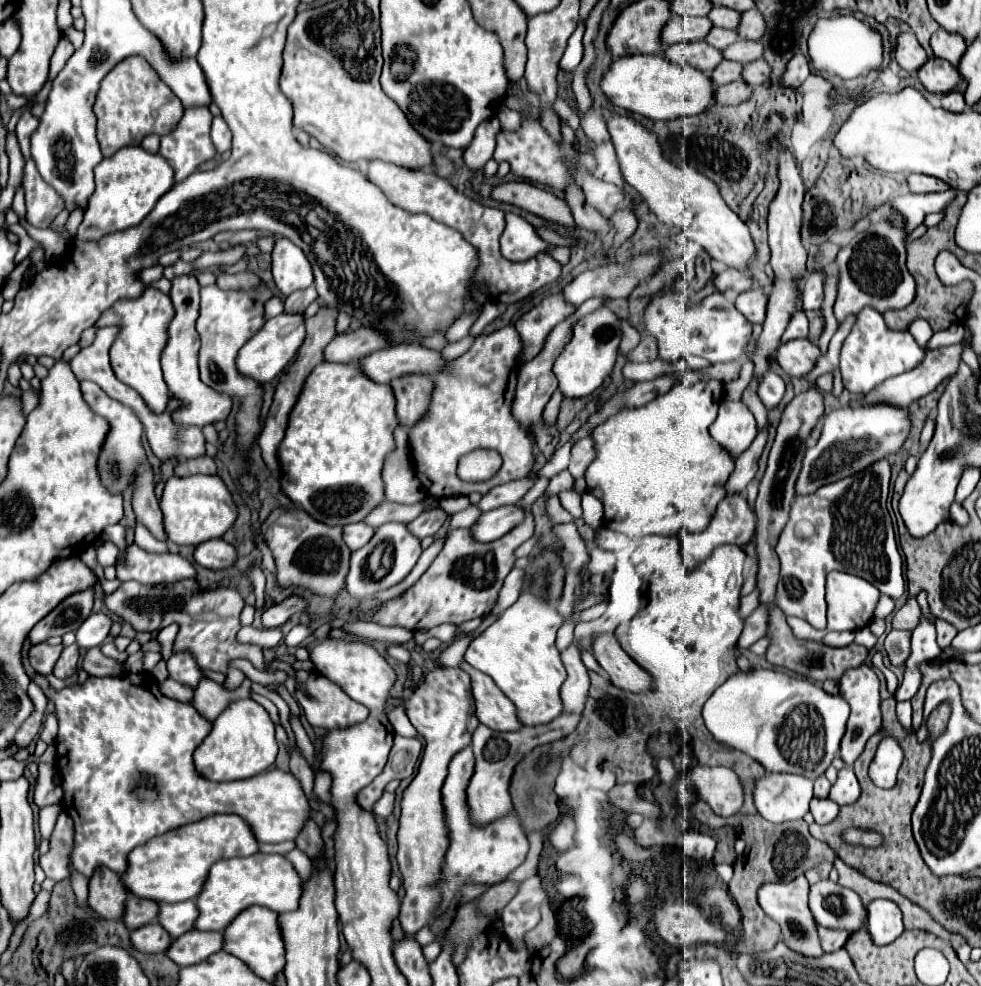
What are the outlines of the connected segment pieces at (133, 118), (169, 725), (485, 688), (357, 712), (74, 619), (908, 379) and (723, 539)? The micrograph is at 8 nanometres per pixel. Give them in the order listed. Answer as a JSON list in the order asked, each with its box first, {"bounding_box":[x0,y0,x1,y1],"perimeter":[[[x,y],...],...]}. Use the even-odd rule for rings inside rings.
[{"bounding_box":[94,57,184,157],"perimeter":[[[128,57],[120,61],[100,83],[96,95],[94,113],[98,117],[98,143],[104,157],[112,157],[120,147],[140,145],[140,141],[150,135],[166,135],[180,121],[184,108],[181,101],[172,95],[168,85],[158,77],[158,73],[148,65],[144,57]]]},{"bounding_box":[30,673,310,877],"perimeter":[[[124,673],[120,677],[90,675],[82,685],[72,683],[60,691],[52,689],[42,675],[34,675],[30,679],[44,691],[46,699],[54,703],[54,715],[58,719],[56,767],[58,773],[62,771],[64,791],[62,805],[66,809],[68,793],[78,819],[78,823],[74,823],[76,845],[72,851],[72,863],[74,869],[86,877],[92,875],[92,871],[100,865],[106,865],[116,873],[124,871],[126,855],[132,851],[132,847],[146,843],[170,829],[200,821],[208,815],[234,813],[242,817],[260,843],[292,841],[310,815],[306,795],[298,779],[294,779],[290,773],[274,769],[244,781],[228,783],[214,783],[200,777],[194,767],[192,753],[196,751],[196,745],[212,731],[212,723],[204,719],[192,705],[162,695],[158,681],[148,673]]]},{"bounding_box":[460,661,520,731],"perimeter":[[[462,661],[460,665],[472,677],[472,693],[476,701],[476,717],[482,725],[492,731],[516,731],[520,729],[520,721],[516,719],[516,709],[512,701],[496,687],[490,675],[474,669],[470,663]]]},{"bounding_box":[296,673,369,729],"perimeter":[[[312,673],[306,691],[296,691],[298,703],[312,727],[344,729],[367,719],[369,710],[354,699],[348,699],[340,687]]]},{"bounding_box":[28,589,94,645],"perimeter":[[[94,589],[70,595],[54,611],[50,611],[50,615],[46,615],[32,627],[32,631],[28,633],[28,641],[36,645],[48,641],[50,637],[62,637],[68,631],[76,631],[76,627],[80,627],[80,623],[92,613],[92,599]]]},{"bounding_box":[852,343,964,407],"perimeter":[[[956,343],[956,345],[950,345],[950,347],[940,347],[940,349],[930,351],[926,355],[924,363],[920,363],[920,367],[916,367],[916,369],[912,369],[912,371],[900,375],[900,377],[888,379],[888,383],[876,387],[876,391],[872,391],[872,395],[868,395],[862,401],[852,403],[852,405],[868,405],[868,403],[884,401],[884,403],[896,403],[898,407],[906,407],[906,405],[914,403],[914,401],[918,401],[920,397],[932,393],[944,379],[950,379],[952,375],[958,373],[958,365],[960,365],[960,359],[962,359],[962,349],[964,349],[964,345]]]},{"bounding_box":[678,494,754,571],"perimeter":[[[741,494],[727,495],[722,499],[722,503],[714,509],[712,519],[708,523],[708,527],[700,533],[688,533],[688,531],[680,531],[678,539],[680,539],[680,555],[682,555],[682,563],[686,571],[696,569],[702,561],[708,559],[708,555],[724,543],[736,543],[738,547],[744,547],[746,543],[750,543],[750,539],[754,537],[754,509],[748,504],[747,500]]]}]

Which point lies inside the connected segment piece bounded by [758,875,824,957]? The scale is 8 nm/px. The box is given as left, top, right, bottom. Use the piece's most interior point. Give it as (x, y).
(787, 903)

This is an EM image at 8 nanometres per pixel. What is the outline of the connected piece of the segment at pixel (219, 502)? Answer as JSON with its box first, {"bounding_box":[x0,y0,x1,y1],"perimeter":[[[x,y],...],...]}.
{"bounding_box":[160,475,236,547],"perimeter":[[[172,475],[164,485],[160,509],[168,541],[176,545],[194,547],[194,543],[222,537],[236,521],[236,505],[230,499],[230,491],[226,489],[224,481],[218,475],[190,475],[190,477]]]}

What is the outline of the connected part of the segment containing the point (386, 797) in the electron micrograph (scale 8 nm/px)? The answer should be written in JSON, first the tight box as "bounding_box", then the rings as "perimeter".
{"bounding_box":[374,793,394,817],"perimeter":[[[384,793],[376,803],[374,803],[374,813],[378,817],[388,817],[392,813],[392,807],[394,807],[394,793]]]}

